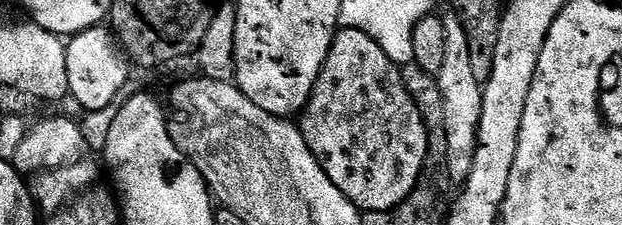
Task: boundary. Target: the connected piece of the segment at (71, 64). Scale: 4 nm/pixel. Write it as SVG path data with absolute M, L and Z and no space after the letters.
M103 25L90 27L74 35L67 43L66 73L70 98L78 108L87 111L105 110L122 91L129 77L131 63L114 34Z

